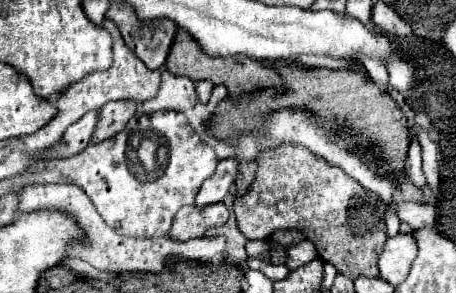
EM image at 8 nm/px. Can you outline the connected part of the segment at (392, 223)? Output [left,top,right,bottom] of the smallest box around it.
[386,208,400,236]

